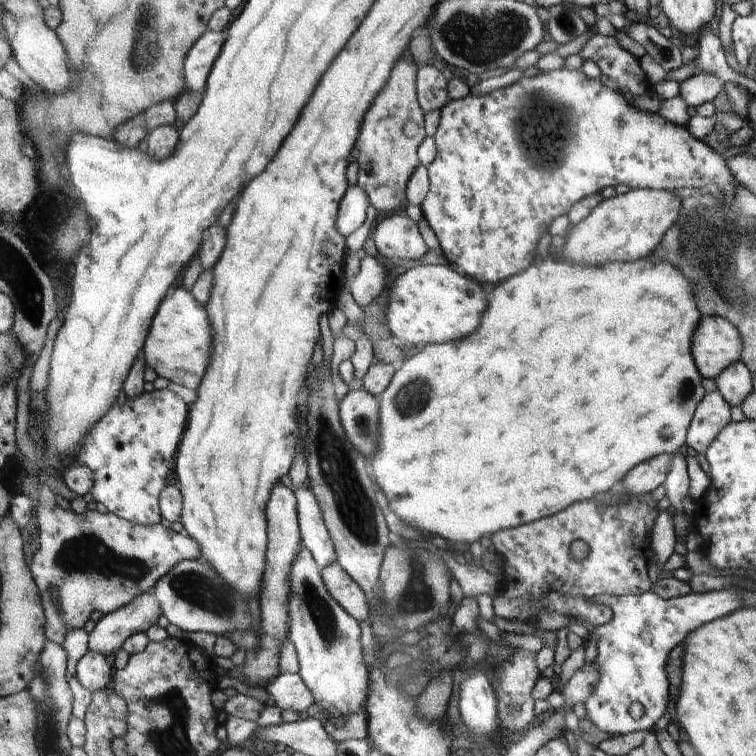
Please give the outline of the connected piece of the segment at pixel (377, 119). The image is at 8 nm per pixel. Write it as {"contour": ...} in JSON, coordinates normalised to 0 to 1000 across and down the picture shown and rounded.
{"contour":[[[540,69],[524,82],[515,107],[487,146],[479,167],[479,188],[474,188],[476,198],[471,206],[476,220],[472,241],[481,249],[487,266],[505,283],[530,279],[537,270],[537,243],[553,222],[550,196],[561,185],[561,147],[552,130],[554,90]]]}

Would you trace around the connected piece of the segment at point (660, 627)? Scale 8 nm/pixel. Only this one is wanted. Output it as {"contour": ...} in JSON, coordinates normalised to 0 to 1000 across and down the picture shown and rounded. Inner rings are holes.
{"contour":[[[954,779],[950,782],[931,783],[930,786],[913,784],[888,792],[873,791],[866,783],[854,782],[843,787],[803,787],[788,788],[780,792],[796,802],[804,800],[811,807],[811,817],[802,825],[786,829],[780,841],[788,844],[788,860],[791,865],[786,873],[791,884],[791,902],[780,918],[780,923],[772,929],[775,950],[787,960],[795,974],[821,972],[832,970],[857,968],[882,943],[884,934],[884,894],[878,881],[884,873],[884,865],[893,854],[903,849],[911,839],[927,831],[935,823],[948,817],[963,815],[981,802],[981,788],[968,779]],[[833,931],[849,931],[852,947],[840,952],[833,946],[831,937]]]}

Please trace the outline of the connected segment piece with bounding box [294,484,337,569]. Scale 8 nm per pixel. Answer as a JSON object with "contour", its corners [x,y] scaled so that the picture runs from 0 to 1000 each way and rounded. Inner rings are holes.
{"contour":[[[407,640],[393,647],[389,653],[393,655],[393,680],[398,690],[403,725],[423,746],[423,751],[431,753],[446,743],[446,734],[437,706],[429,694],[421,661],[409,648]]]}

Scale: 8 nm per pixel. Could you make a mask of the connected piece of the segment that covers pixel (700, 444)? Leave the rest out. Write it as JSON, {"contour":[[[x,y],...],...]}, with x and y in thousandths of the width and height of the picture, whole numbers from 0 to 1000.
{"contour":[[[950,515],[934,521],[918,548],[917,562],[911,563],[909,590],[918,593],[923,601],[933,601],[937,590],[947,582],[947,575],[955,571],[967,556],[966,537],[952,524]]]}

